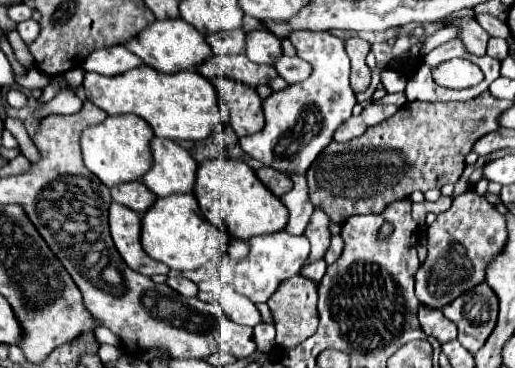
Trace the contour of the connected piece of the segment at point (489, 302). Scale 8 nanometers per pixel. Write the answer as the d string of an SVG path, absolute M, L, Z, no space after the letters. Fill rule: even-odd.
M485 282L477 284L473 292L465 292L465 296L459 296L457 300L453 300L453 304L447 304L443 308L443 314L459 328L457 340L469 352L477 352L485 344L495 328L497 312L497 294Z

